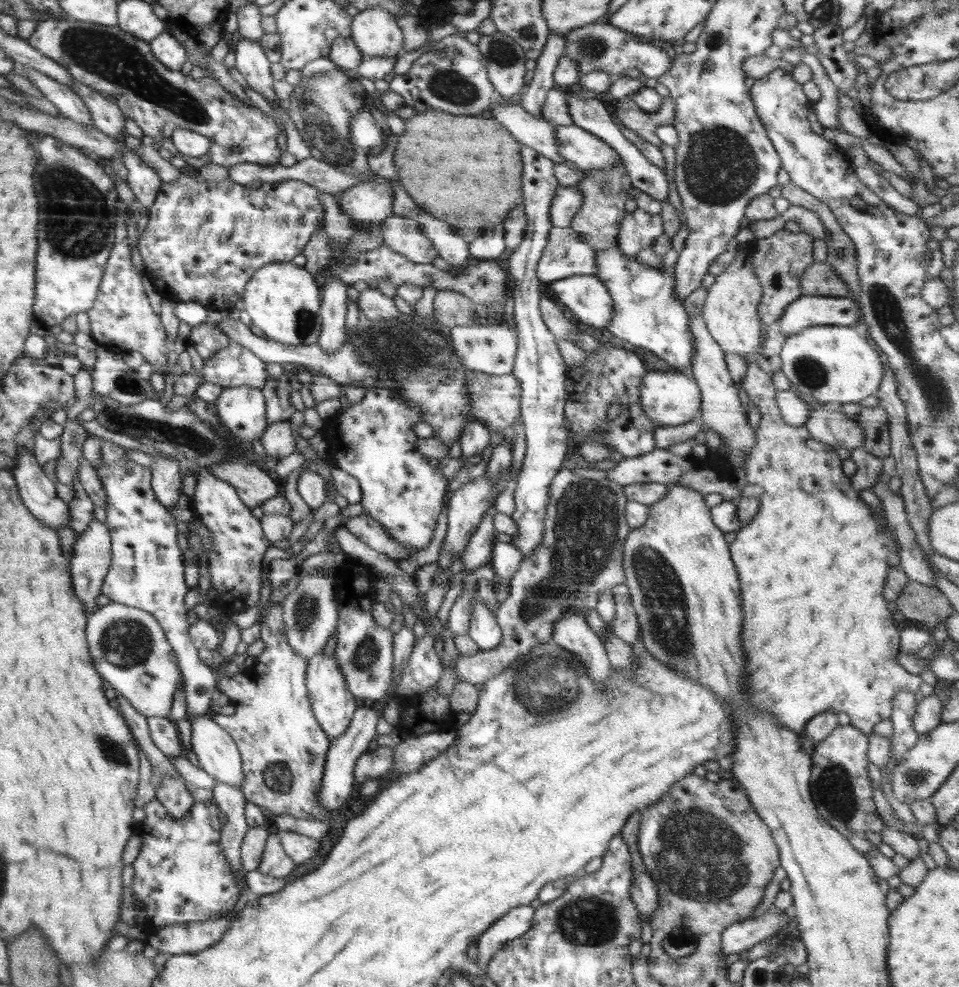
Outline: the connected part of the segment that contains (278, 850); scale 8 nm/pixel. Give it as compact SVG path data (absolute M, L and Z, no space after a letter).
M276 834L268 835L257 869L274 878L286 878L294 872L295 864L292 862L292 858L286 854L283 846L280 846L280 838Z

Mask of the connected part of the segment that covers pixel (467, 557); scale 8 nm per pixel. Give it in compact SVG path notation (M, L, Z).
M494 504L488 508L488 512L482 516L480 524L474 531L474 534L469 538L468 544L462 551L462 570L476 570L479 566L489 563L492 560L493 546L496 538L494 530Z

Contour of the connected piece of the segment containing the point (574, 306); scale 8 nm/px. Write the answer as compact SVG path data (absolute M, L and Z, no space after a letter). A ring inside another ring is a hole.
M578 274L551 285L561 307L570 310L587 327L603 333L612 319L614 304L610 292L595 275Z

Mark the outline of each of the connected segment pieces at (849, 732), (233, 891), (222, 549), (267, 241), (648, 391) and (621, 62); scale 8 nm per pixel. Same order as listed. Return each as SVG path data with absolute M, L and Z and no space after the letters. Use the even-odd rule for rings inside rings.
M852 725L838 726L822 740L811 757L810 796L818 815L860 854L871 857L882 842L885 824L872 800L873 788L868 777L869 738Z
M154 798L144 807L146 819L139 824L139 854L134 867L132 892L144 904L144 926L148 934L164 926L186 925L218 919L238 902L239 892L230 861L221 846L221 811L213 800L194 802L191 811L179 820L167 814Z
M202 469L197 476L196 488L191 500L193 514L200 518L202 526L206 526L212 534L212 547L210 547L210 553L208 553L208 578L210 578L212 585L213 597L208 604L218 608L220 615L223 613L226 615L237 614L250 606L254 606L260 598L261 562L266 550L272 545L264 536L260 519L254 517L251 509L242 503L238 491L230 483L216 479L207 469Z
M182 171L180 177L176 178L176 181L170 183L163 182L160 185L157 201L148 210L150 220L148 220L148 226L146 226L144 233L141 234L139 238L140 243L138 243L138 250L144 259L145 271L151 279L158 277L164 280L168 291L171 292L171 297L166 296L166 298L172 301L196 302L202 304L202 306L206 306L208 310L227 310L230 312L235 308L234 304L238 300L241 300L246 284L248 284L254 272L257 272L262 266L267 266L268 264L292 261L296 255L303 252L303 248L310 241L312 234L319 232L323 228L325 212L324 206L320 202L320 194L321 192L316 187L304 181L265 182L259 188L252 188L249 185L236 183L230 177L213 182L204 179L199 173L195 176L188 176Z
M687 370L648 371L640 383L638 402L642 412L656 426L680 426L700 414L701 390Z
M594 21L582 28L574 28L568 34L564 34L566 57L570 57L578 65L578 82L584 74L596 69L610 74L622 74L624 72L645 75L646 78L657 78L666 74L673 64L674 55L656 47L653 43L642 43L626 31L620 30L612 24L602 24Z

